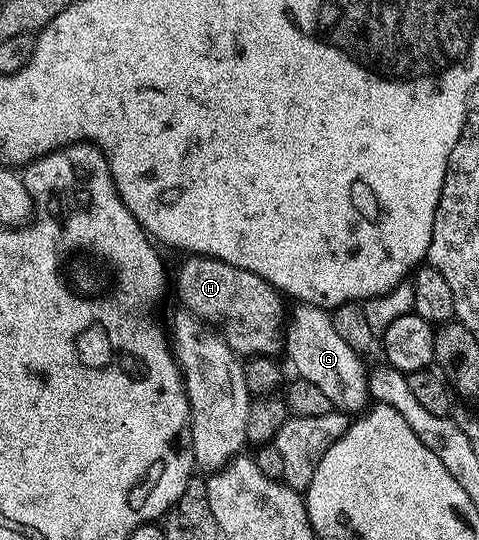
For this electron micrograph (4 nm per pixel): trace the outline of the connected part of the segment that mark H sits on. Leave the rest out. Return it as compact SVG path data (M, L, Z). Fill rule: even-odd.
M191 254L182 259L177 278L175 274L175 286L177 282L177 294L184 309L212 326L238 356L282 353L287 306L270 282L255 276L255 272L235 268L235 264L209 258L206 254Z

